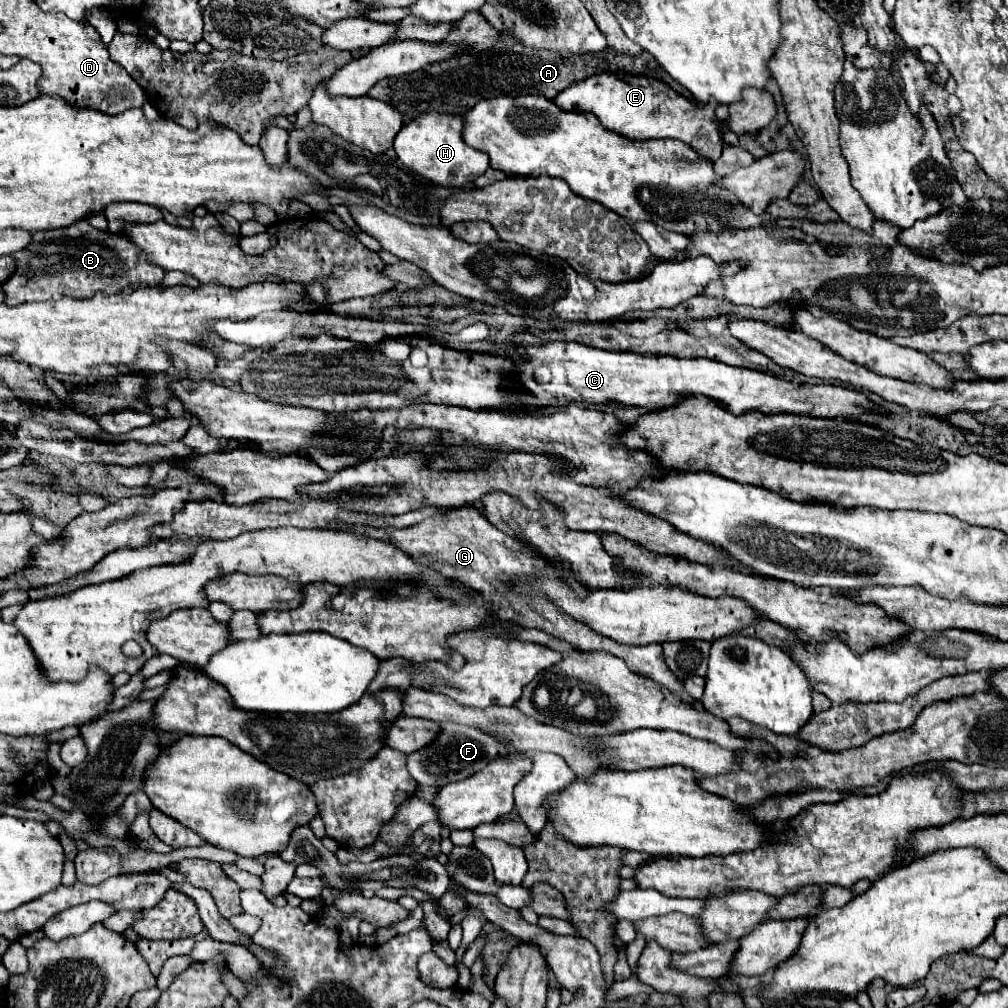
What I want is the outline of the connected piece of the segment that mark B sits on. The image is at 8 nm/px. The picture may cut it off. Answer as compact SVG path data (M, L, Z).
M80 220L74 226L60 228L60 230L34 232L32 244L26 250L18 252L14 258L18 260L16 272L12 274L12 278L6 284L2 284L4 294L6 294L4 304L8 302L8 306L18 306L24 302L58 300L58 298L92 298L96 292L116 294L116 292L124 290L126 286L156 288L162 284L162 278L164 278L164 270L160 270L160 266L148 262L146 254L138 246L134 246L134 242L130 242L124 236L112 234L112 232L96 230L86 220Z

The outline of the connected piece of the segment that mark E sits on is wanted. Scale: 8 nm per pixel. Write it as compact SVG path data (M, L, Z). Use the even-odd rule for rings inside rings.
M596 74L586 78L584 82L562 90L554 104L560 110L574 110L574 112L592 112L608 130L614 130L622 136L634 140L648 140L648 138L676 138L684 144L692 146L700 156L716 162L722 154L722 134L720 122L716 118L716 100L710 100L704 106L690 102L688 98L680 96L668 84L634 74Z

